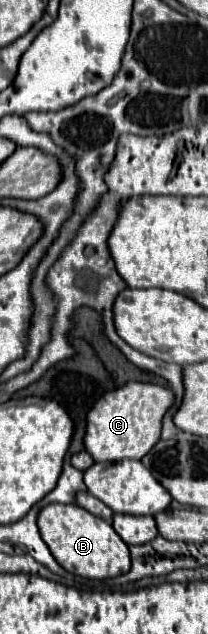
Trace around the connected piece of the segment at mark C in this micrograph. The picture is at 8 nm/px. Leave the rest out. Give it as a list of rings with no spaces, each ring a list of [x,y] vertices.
[[[127,383],[115,391],[105,393],[87,415],[85,449],[97,463],[143,459],[161,439],[163,417],[175,403],[171,389],[153,383]]]

